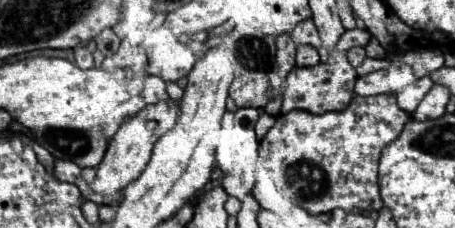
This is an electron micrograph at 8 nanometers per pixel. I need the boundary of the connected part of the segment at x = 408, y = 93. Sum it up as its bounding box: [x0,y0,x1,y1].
[396,76,434,114]

